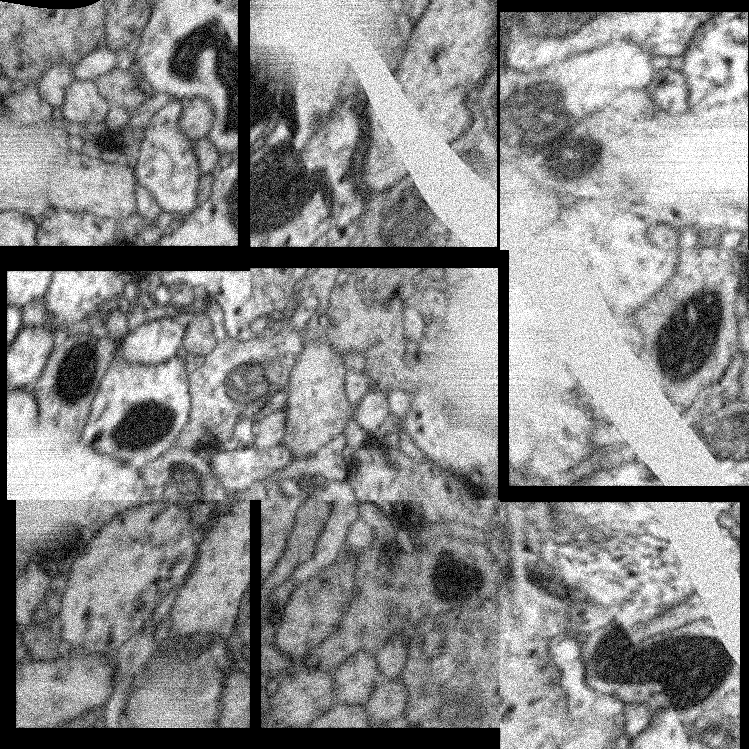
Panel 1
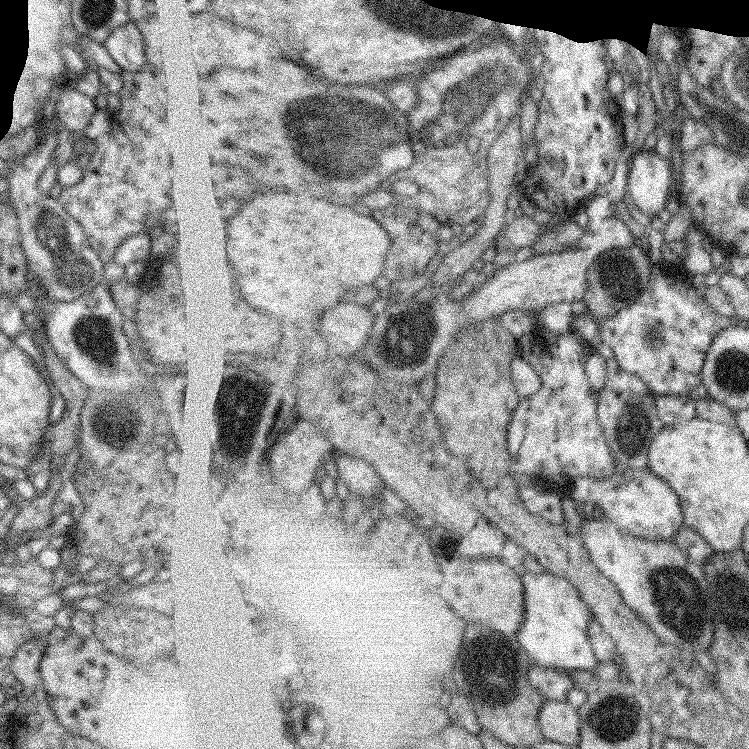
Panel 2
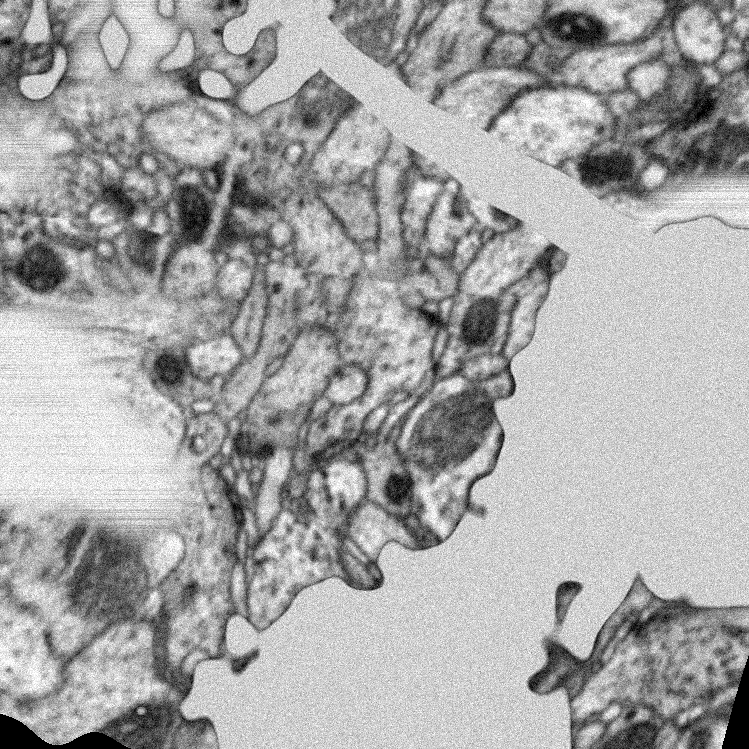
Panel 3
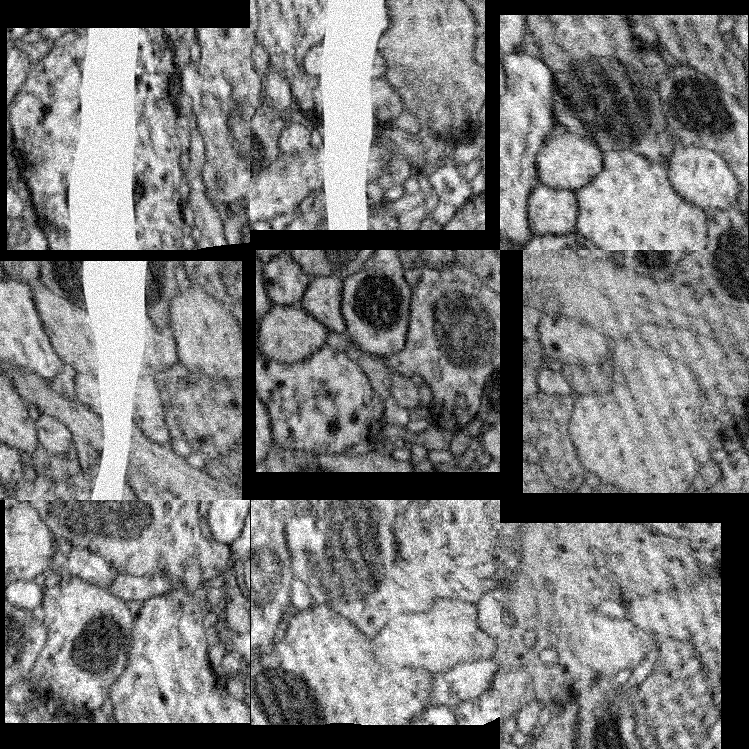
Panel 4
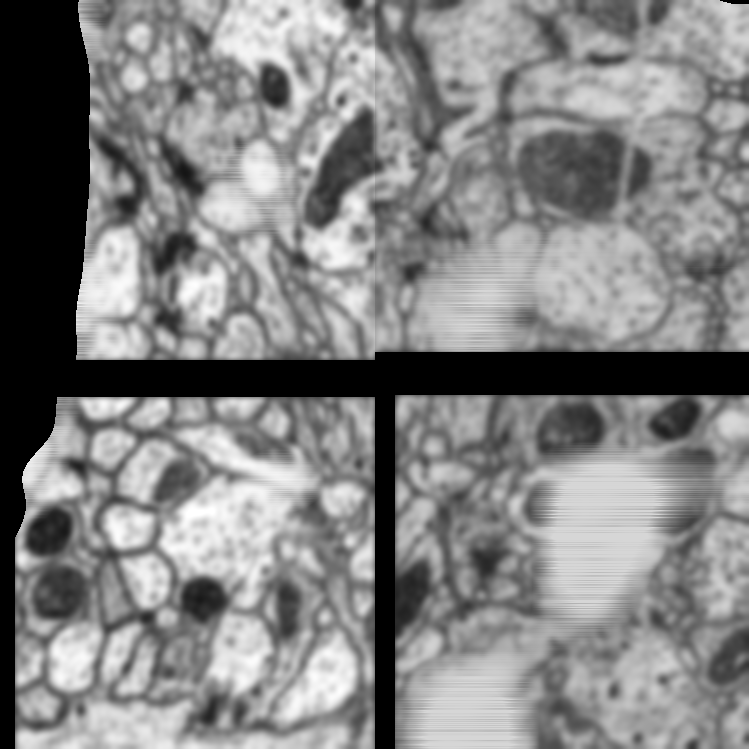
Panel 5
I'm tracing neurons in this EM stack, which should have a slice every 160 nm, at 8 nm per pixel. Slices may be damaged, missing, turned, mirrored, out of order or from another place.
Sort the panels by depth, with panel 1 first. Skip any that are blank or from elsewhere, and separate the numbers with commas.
1, 5, 3, 4, 2

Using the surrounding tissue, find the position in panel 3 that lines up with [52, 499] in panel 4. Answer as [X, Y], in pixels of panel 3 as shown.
[407, 314]

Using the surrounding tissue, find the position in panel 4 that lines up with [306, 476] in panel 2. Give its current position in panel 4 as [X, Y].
[540, 731]

